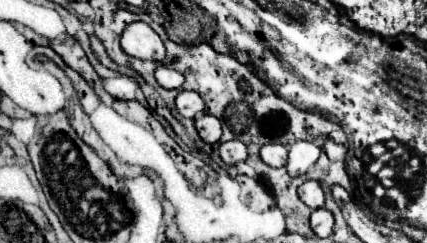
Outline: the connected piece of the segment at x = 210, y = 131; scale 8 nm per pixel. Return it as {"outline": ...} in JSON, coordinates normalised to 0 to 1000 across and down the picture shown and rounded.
{"outline":[[[473,461],[473,469],[464,469],[464,477],[454,486],[454,502],[459,502],[464,551],[468,551],[468,568],[473,568],[478,584],[501,593],[501,584],[515,576],[515,560],[520,560],[520,502],[515,502],[506,477]]]}

